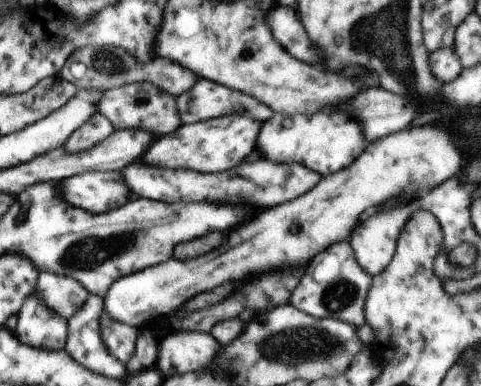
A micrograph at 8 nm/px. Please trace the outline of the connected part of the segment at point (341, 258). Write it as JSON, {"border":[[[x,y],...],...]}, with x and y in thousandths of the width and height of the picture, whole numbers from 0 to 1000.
{"border":[[[726,622],[709,624],[649,671],[601,782],[649,819],[699,821],[744,850],[761,837],[757,795],[771,736],[773,712],[742,681]]]}

